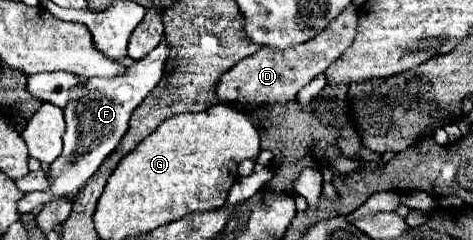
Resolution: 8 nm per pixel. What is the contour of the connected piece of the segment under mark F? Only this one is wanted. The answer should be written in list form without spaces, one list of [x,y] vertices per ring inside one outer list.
[[[163,35],[161,43],[151,51],[151,55],[147,55],[147,59],[137,61],[133,67],[129,67],[125,75],[113,77],[113,79],[93,77],[93,83],[81,83],[77,89],[73,89],[69,105],[63,109],[65,121],[67,121],[67,131],[63,135],[65,145],[61,155],[51,163],[47,171],[47,179],[51,185],[47,191],[27,193],[19,201],[21,213],[33,213],[35,207],[43,207],[59,199],[73,201],[77,197],[77,193],[87,183],[87,179],[99,169],[99,165],[107,159],[107,155],[119,145],[121,137],[129,129],[131,111],[159,83],[167,55],[169,55],[169,43]]]

